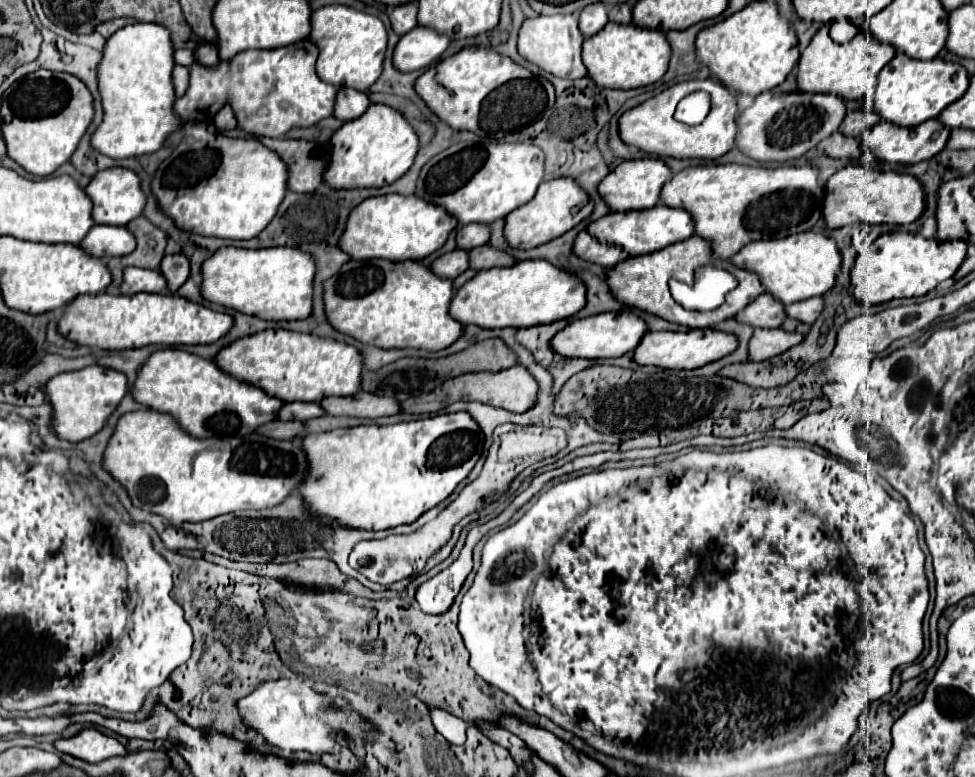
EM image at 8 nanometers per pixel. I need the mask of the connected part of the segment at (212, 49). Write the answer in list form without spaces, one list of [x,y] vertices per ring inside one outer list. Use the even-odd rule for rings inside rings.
[[[211,42],[199,46],[197,52],[195,52],[195,58],[197,58],[199,64],[205,64],[205,66],[217,66],[221,62],[219,52],[217,52],[217,46],[211,44]]]

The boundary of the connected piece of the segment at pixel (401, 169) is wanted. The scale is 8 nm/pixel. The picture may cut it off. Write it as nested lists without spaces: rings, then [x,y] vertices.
[[[371,104],[369,110],[351,122],[345,122],[331,138],[333,152],[331,152],[331,164],[325,170],[325,184],[331,188],[381,188],[387,184],[393,184],[399,180],[415,162],[415,156],[419,152],[419,136],[415,128],[409,124],[409,120],[395,108],[387,104]]]

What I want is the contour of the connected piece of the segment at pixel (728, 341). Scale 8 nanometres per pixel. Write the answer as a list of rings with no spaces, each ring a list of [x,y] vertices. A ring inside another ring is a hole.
[[[713,328],[705,330],[689,330],[689,332],[647,332],[641,340],[641,344],[635,348],[633,358],[645,366],[661,366],[661,368],[677,368],[677,370],[693,370],[701,368],[709,362],[715,362],[719,358],[725,358],[727,354],[735,352],[739,346],[737,336]]]

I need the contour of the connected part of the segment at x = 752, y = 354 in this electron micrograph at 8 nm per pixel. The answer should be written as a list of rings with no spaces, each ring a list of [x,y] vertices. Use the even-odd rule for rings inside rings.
[[[755,328],[753,338],[749,342],[749,358],[759,362],[759,360],[767,360],[773,358],[777,354],[783,354],[785,350],[797,346],[797,342],[801,342],[805,334],[799,332],[787,332],[783,328]]]

